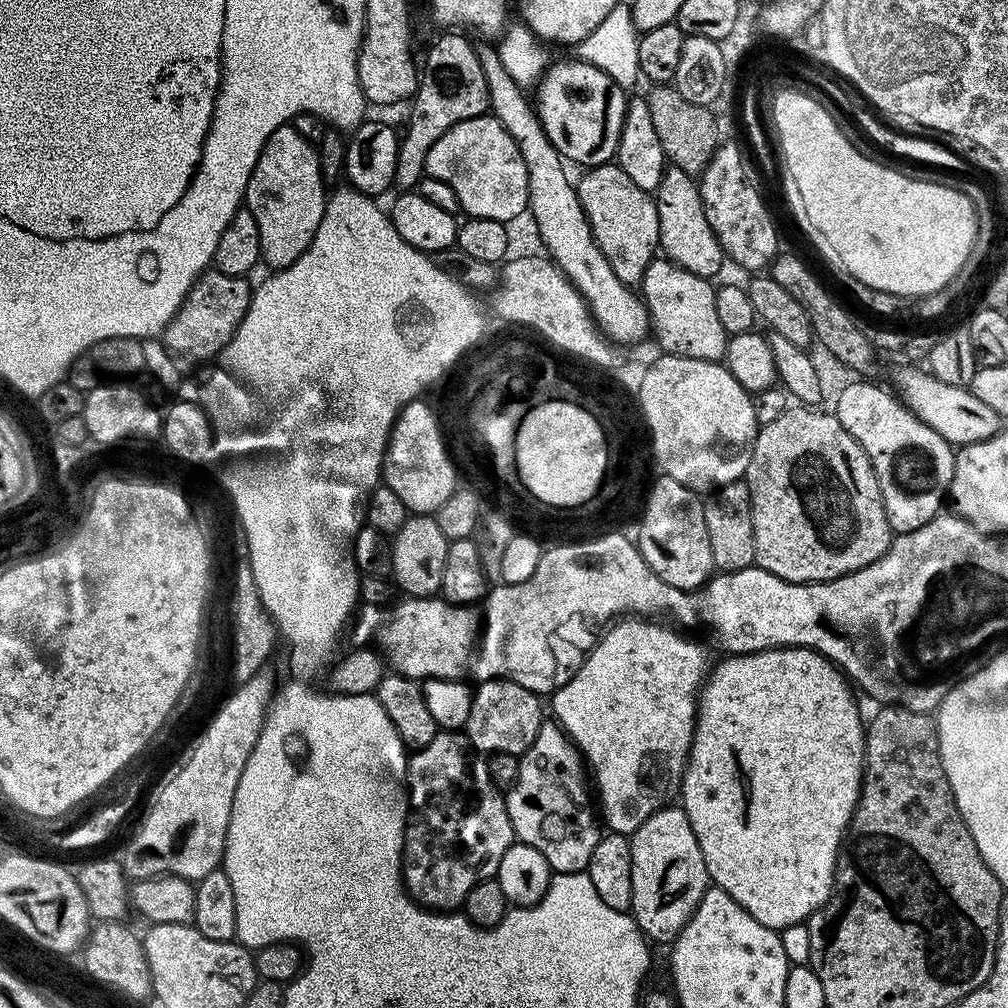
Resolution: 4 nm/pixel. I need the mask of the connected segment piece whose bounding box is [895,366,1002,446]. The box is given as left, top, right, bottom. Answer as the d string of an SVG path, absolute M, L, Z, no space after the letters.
M905 366L896 372L896 388L899 399L908 411L913 412L926 426L938 430L942 438L946 438L954 446L977 444L988 440L1001 431L1002 422L990 406L986 406L968 388L946 386L946 382L938 382L932 373L920 366Z

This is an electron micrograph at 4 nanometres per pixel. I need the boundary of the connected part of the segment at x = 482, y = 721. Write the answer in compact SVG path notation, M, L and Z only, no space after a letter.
M486 680L475 685L470 706L470 718L462 729L476 750L481 754L514 754L523 756L534 738L538 738L540 725L546 719L546 708L540 705L541 697L535 692L518 686L513 680Z

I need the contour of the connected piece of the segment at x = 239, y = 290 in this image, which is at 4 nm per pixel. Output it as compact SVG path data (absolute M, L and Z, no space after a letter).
M206 270L192 283L182 306L162 333L165 350L173 357L179 369L195 370L219 357L230 342L234 330L238 330L240 319L252 301L253 285L248 282L243 276Z

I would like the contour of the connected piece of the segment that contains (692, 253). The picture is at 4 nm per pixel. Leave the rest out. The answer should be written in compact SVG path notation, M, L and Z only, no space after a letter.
M669 167L656 188L654 199L660 223L659 251L663 259L674 262L690 274L698 274L703 280L716 278L726 265L726 257L724 248L706 218L699 183L682 170Z

